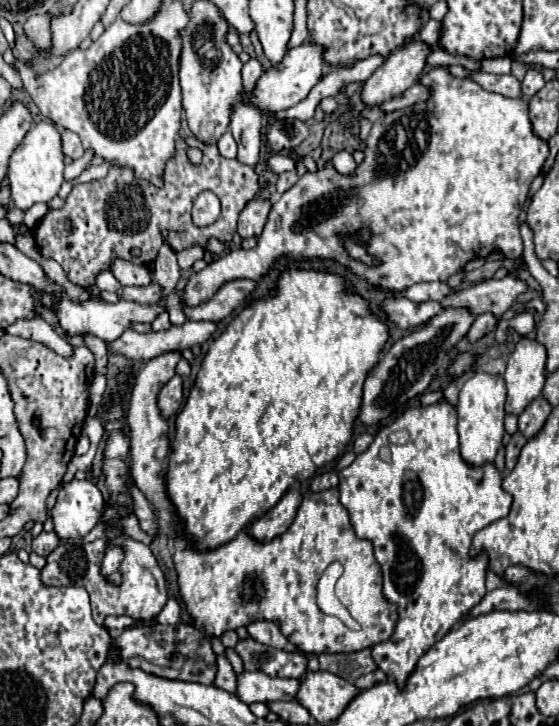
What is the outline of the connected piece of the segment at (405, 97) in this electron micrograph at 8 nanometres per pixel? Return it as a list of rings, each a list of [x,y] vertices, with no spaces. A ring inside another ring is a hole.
[[[421,82],[413,84],[411,88],[407,88],[403,94],[399,94],[397,98],[381,104],[379,108],[383,108],[385,112],[393,112],[393,110],[399,110],[399,108],[407,108],[407,106],[413,106],[421,100],[427,100],[429,98],[429,88],[425,88]]]

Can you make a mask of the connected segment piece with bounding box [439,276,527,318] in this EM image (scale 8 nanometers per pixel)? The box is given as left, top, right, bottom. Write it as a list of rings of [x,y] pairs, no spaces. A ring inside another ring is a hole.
[[[505,276],[501,280],[483,280],[479,284],[473,284],[465,290],[459,290],[455,294],[445,296],[439,304],[443,308],[465,308],[473,316],[491,312],[497,318],[511,308],[515,298],[527,290],[527,284],[519,278]]]

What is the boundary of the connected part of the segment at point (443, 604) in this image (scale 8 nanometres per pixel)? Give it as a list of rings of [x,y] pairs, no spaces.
[[[437,402],[437,404],[431,404],[427,408],[413,408],[413,410],[407,410],[405,414],[401,414],[393,424],[385,426],[383,430],[379,430],[379,434],[375,436],[373,444],[355,458],[355,462],[351,466],[347,466],[345,470],[339,472],[339,492],[341,492],[341,504],[347,508],[349,512],[349,518],[351,518],[351,524],[355,528],[355,534],[359,538],[367,538],[373,542],[375,546],[375,558],[377,562],[381,564],[381,572],[383,572],[383,592],[387,596],[387,600],[395,602],[399,606],[399,622],[395,626],[395,632],[393,636],[387,640],[387,642],[381,642],[381,644],[375,644],[373,646],[373,660],[375,664],[395,680],[395,684],[399,688],[405,686],[409,674],[415,670],[417,666],[417,660],[433,646],[437,644],[453,626],[457,626],[457,622],[461,622],[473,606],[477,606],[481,602],[481,598],[485,596],[485,576],[487,576],[487,554],[479,554],[477,558],[471,558],[469,556],[469,548],[471,548],[471,540],[473,540],[473,534],[479,532],[481,528],[493,524],[495,520],[503,518],[509,514],[509,508],[511,508],[511,496],[501,488],[501,476],[497,472],[497,468],[493,464],[485,464],[485,466],[469,466],[461,454],[459,454],[459,436],[457,432],[457,412],[451,404],[447,402]]]

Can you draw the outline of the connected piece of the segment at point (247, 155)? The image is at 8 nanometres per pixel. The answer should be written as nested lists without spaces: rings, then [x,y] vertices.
[[[237,104],[235,114],[231,118],[231,124],[229,124],[229,128],[241,128],[237,160],[243,164],[249,164],[249,166],[255,166],[259,162],[261,118],[263,118],[263,114],[255,106]]]

